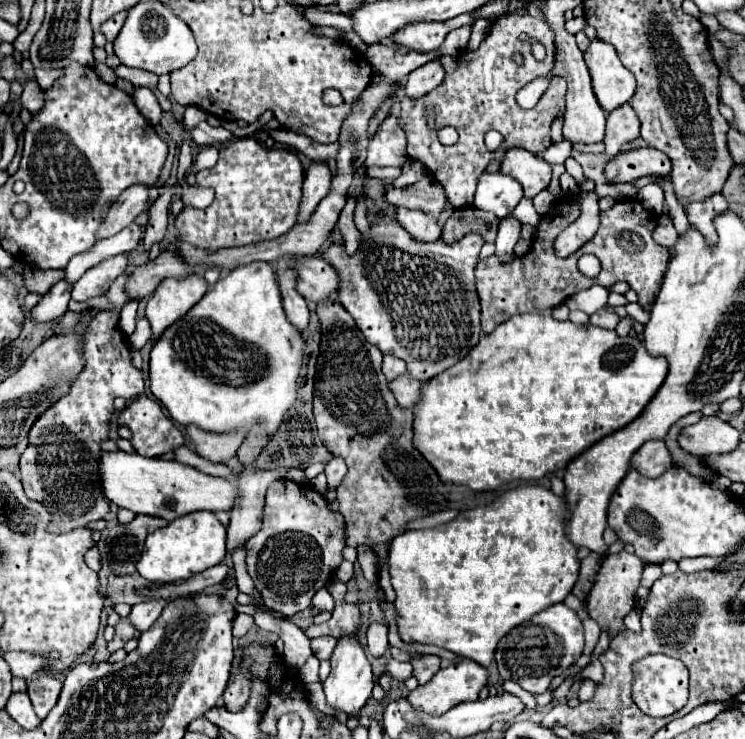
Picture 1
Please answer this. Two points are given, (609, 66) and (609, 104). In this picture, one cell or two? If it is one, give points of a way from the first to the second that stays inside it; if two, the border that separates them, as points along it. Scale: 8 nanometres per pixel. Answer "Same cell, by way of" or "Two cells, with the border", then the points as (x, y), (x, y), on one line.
Same cell, by way of (612, 85)

